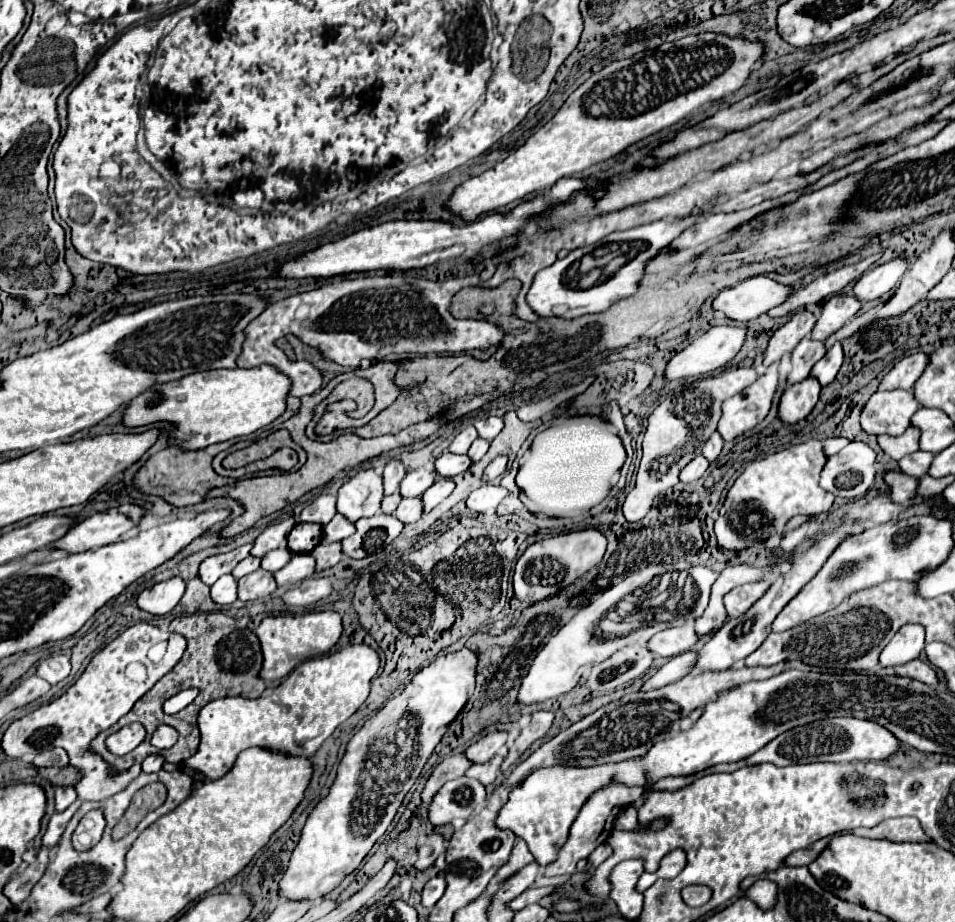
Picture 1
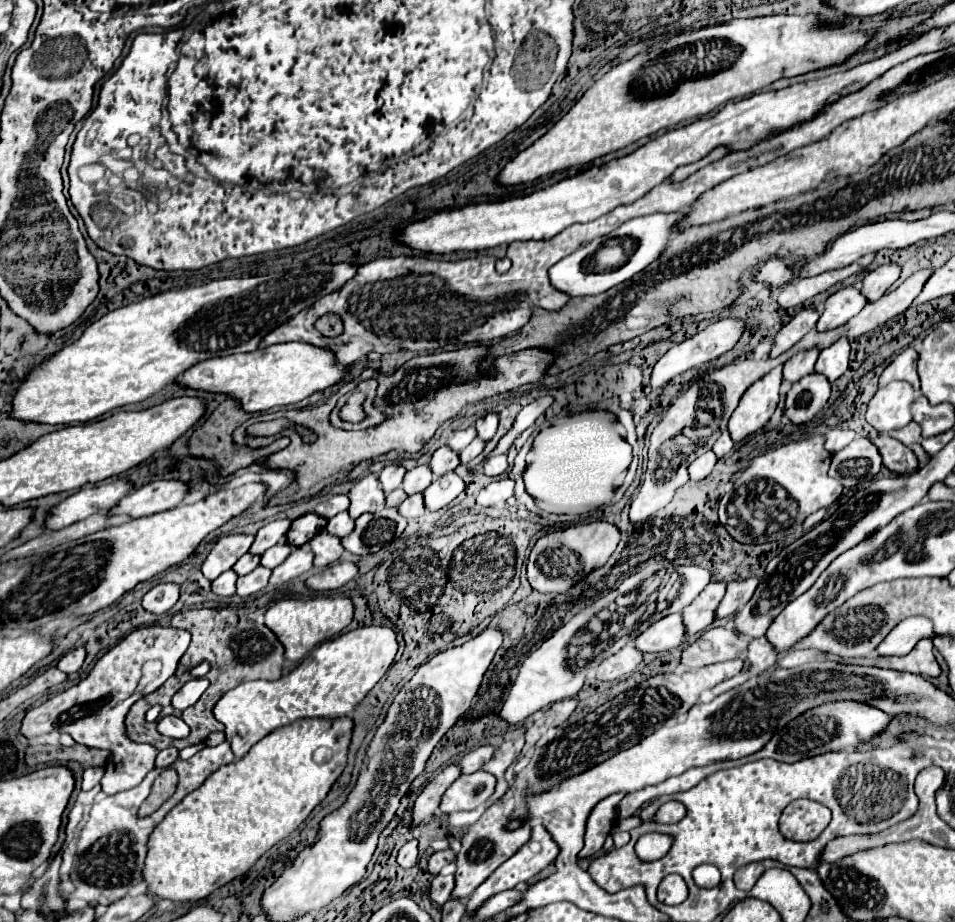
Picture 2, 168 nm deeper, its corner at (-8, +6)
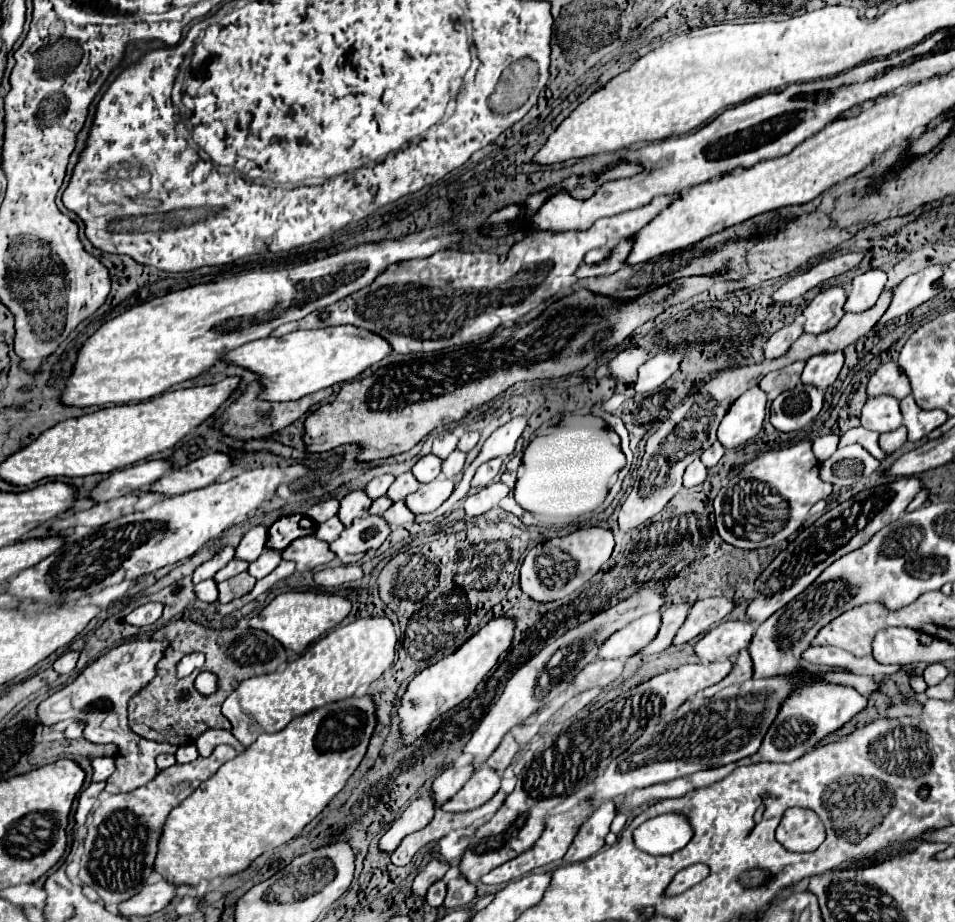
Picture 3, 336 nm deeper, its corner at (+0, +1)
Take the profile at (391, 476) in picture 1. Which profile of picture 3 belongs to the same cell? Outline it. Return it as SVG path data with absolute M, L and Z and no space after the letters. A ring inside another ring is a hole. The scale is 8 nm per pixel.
M394 475L374 477L374 479L364 487L364 491L366 491L366 495L368 495L370 499L378 499L378 497L382 497L382 495L388 491L388 487L392 485L392 481L394 481Z

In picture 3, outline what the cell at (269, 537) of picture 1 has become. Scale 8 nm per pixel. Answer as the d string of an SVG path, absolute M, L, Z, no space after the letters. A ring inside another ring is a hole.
M254 527L254 529L250 529L244 537L242 537L242 541L240 541L240 545L236 547L236 559L242 559L242 561L246 561L246 563L252 563L252 561L256 561L258 559L258 555L264 551L264 547L266 547L266 539L268 539L268 527Z

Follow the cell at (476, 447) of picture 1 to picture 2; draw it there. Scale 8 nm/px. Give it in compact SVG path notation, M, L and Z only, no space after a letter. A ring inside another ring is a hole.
M476 438L468 448L464 448L464 450L460 452L460 460L462 460L462 464L474 460L474 458L484 450L484 446L486 446L486 442L484 442L482 438Z

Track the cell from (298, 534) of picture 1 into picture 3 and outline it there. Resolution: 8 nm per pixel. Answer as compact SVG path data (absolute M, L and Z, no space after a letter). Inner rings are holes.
M300 513L286 515L286 517L280 517L276 523L270 525L266 547L282 551L294 539L304 537L304 535L314 535L314 531L316 531L316 523L310 521L310 517L300 515Z

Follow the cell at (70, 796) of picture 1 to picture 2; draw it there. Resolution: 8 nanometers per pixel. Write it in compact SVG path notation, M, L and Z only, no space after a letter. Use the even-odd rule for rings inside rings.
M100 766L100 768L86 768L86 770L84 770L84 774L82 774L82 792L92 790L92 788L100 782L102 772L104 772L104 768L102 768L102 766Z

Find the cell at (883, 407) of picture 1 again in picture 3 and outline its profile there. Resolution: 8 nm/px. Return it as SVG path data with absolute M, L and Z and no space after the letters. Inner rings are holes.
M880 395L880 397L870 397L866 405L862 407L862 427L876 431L876 433L886 433L894 431L902 425L902 413L898 409L898 399L890 395Z

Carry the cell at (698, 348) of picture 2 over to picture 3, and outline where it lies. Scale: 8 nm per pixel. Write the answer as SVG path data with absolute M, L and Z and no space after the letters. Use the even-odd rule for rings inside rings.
M662 351L656 357L648 359L640 369L638 369L638 381L634 385L636 393L656 393L666 379L678 369L682 361L682 355L678 351Z

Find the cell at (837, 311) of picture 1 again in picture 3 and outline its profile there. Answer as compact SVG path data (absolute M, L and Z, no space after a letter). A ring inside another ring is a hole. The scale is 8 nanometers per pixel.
M830 287L820 291L802 311L806 317L804 333L824 333L838 325L838 321L844 317L844 301L846 293L842 287Z

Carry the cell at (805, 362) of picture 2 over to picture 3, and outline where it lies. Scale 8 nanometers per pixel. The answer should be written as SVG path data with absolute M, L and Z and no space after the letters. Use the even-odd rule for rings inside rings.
M796 361L784 369L778 369L778 371L772 371L768 373L762 381L760 381L760 389L770 393L774 389L780 389L780 391L786 391L786 389L794 389L798 383L800 383L800 373L804 369L804 361Z

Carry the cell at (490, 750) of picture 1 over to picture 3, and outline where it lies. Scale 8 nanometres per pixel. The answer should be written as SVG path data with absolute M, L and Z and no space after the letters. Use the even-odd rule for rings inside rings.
M470 765L464 767L450 767L446 769L442 775L438 775L432 783L432 797L434 797L434 807L442 807L450 797L454 797L464 783L468 781L468 777L472 775Z

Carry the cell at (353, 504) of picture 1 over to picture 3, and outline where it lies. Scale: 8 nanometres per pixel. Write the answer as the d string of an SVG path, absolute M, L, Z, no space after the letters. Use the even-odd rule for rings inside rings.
M352 491L348 493L342 501L340 501L340 511L338 511L338 519L342 521L344 527L348 527L352 523L352 519L362 517L368 513L370 507L370 497L366 497L364 491Z

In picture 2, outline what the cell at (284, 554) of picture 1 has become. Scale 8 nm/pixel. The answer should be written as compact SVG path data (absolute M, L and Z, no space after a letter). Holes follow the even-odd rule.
M284 540L284 542L278 542L274 548L270 548L270 550L266 550L264 554L262 554L262 566L266 566L266 568L270 568L270 570L274 570L276 566L280 566L288 556L290 556L290 552L292 552L292 546Z

